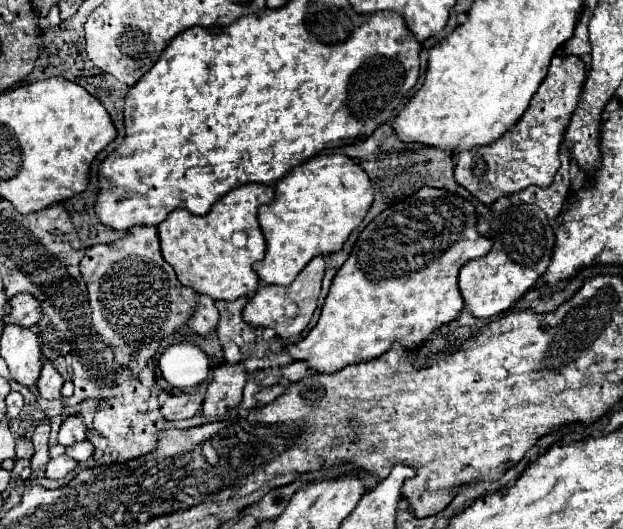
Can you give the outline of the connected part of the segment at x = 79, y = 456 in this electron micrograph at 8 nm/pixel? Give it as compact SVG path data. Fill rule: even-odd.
M89 440L71 444L71 446L67 448L67 456L71 456L71 458L77 460L77 462L87 462L87 460L93 456L93 444L91 444Z

